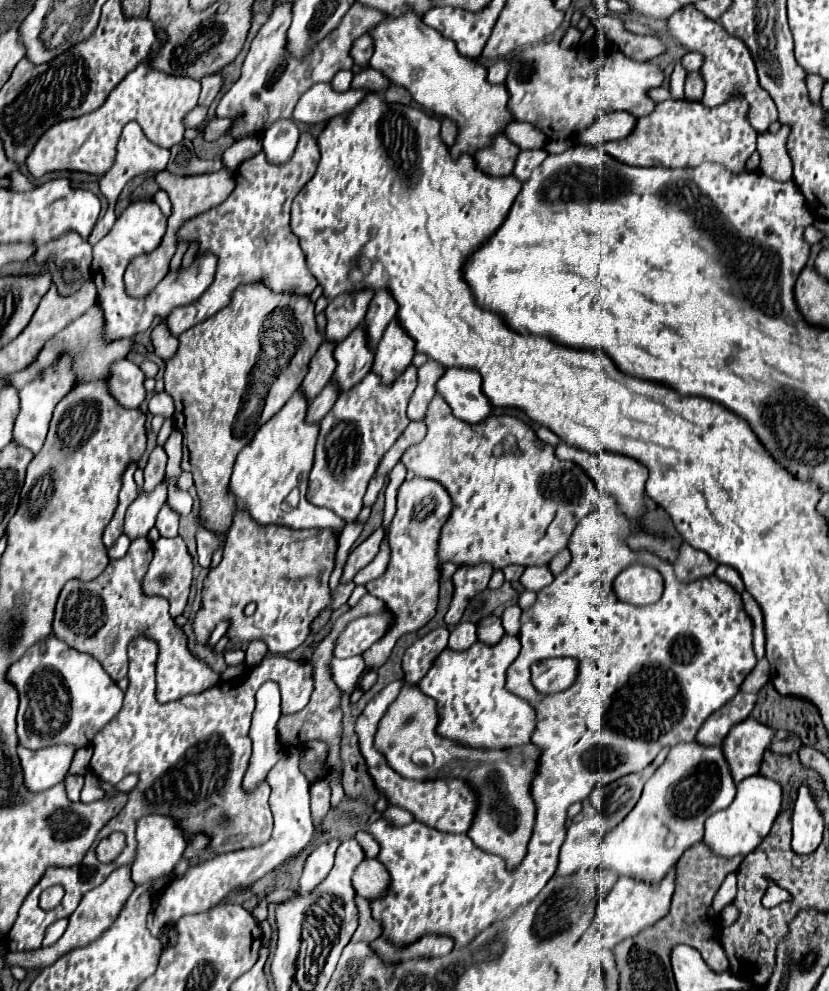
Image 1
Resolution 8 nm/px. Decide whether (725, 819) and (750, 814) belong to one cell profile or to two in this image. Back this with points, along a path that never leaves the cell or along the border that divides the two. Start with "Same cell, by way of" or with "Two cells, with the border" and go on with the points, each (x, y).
Same cell, by way of (734, 823)

